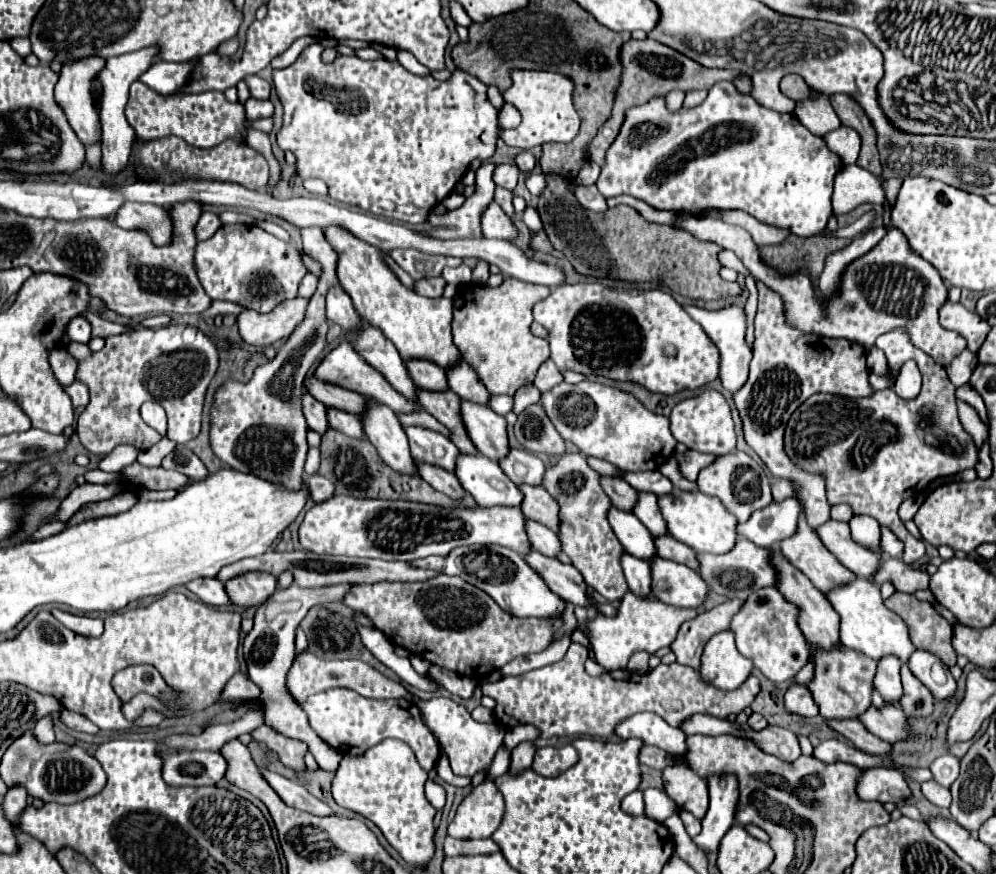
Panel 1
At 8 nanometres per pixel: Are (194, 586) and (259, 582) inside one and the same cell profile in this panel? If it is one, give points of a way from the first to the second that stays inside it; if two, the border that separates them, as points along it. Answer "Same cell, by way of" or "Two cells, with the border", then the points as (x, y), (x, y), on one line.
Two cells, with the border (224, 583), (224, 587), (226, 587), (228, 592), (228, 597), (231, 597), (234, 606)

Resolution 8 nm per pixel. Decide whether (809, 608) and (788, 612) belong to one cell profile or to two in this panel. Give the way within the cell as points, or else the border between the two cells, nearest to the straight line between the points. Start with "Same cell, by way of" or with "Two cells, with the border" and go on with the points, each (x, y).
Two cells, with the border (776, 586), (788, 601), (795, 603), (800, 608), (800, 629), (808, 640), (812, 651)

